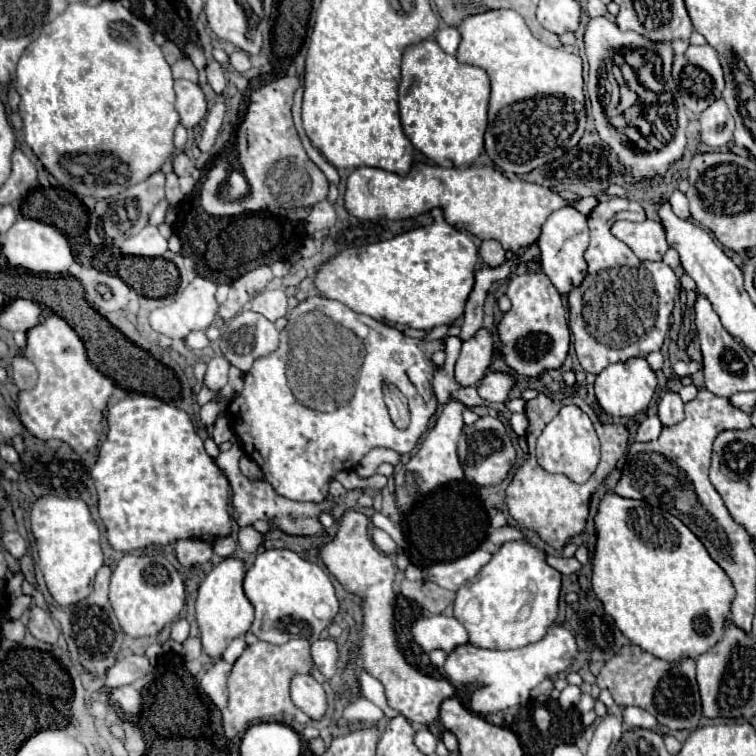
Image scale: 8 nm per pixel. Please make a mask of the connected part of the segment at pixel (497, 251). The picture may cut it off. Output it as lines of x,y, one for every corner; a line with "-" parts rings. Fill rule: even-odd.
483,240
481,248
479,248
479,254
481,254
483,262
491,268
501,266
507,260
507,252
501,248
501,244
497,240

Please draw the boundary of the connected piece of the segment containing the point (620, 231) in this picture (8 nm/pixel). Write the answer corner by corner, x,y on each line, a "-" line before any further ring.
645,220
645,222
615,222
611,232
623,240
639,260
655,262
661,260
667,252
667,240
665,230
657,220

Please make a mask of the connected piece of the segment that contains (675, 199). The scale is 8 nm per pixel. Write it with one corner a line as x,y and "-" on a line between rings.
675,190
671,196
669,196
669,202
673,206
673,212
679,216
679,218
689,218
689,202
687,202
687,196
679,190

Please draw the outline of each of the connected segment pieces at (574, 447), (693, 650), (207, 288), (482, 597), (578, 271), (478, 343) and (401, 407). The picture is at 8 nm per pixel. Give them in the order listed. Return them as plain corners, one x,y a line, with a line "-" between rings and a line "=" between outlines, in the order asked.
563,406
537,438
537,446
543,446
543,468
549,474
565,474
577,484
587,482
599,464
599,438
589,416
579,406
=
607,492
597,506
595,534
591,588
603,602
605,612
615,620
615,626
633,644
661,660
677,662
687,656
697,658
721,640
723,620
729,616
729,604
735,596
733,584
721,566
711,560
699,538
679,518
643,500
629,500
=
195,278
173,304
149,314
151,328
169,338
185,338
193,330
209,328
219,308
215,292
217,286
211,280
=
507,542
475,578
457,590
453,616
465,626
473,646
497,650
523,648
539,642
555,622
559,592
561,574
545,562
545,552
529,542
=
573,206
561,208
557,212
553,212
549,216
549,220
543,224
539,242
541,246
541,268
543,272
549,276
549,280
553,282
553,286
557,288
559,294
569,296
571,290
575,290
583,278
585,278
585,270
587,270
587,262
585,262
585,250
589,246
589,228
587,228
587,218
583,214
579,214
=
479,330
471,340
463,342
455,364
455,382
461,386
475,386
493,358
493,336
489,330
=
387,383
384,385
384,398
392,422
399,429
405,429
410,423
408,402
396,386

